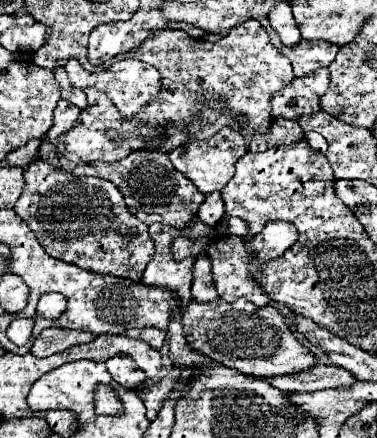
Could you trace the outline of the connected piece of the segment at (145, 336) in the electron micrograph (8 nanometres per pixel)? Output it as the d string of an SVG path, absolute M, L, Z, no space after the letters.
M145 325L145 327L129 329L127 335L129 335L129 337L135 337L135 339L143 339L143 341L147 341L151 347L161 349L161 345L163 345L163 341L165 341L165 337L167 337L167 331L159 331L157 327Z

